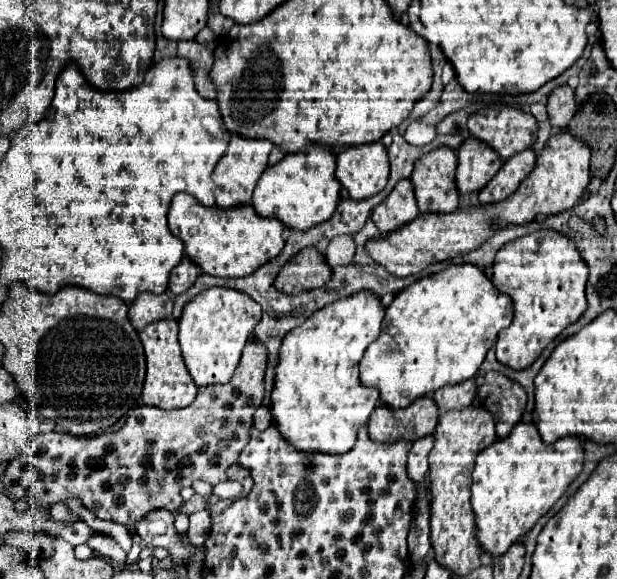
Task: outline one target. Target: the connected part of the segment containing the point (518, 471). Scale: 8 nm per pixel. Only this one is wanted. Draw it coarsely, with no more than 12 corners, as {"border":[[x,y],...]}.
{"border":[[535,422],[479,452],[477,538],[505,554],[583,468],[577,436]]}

